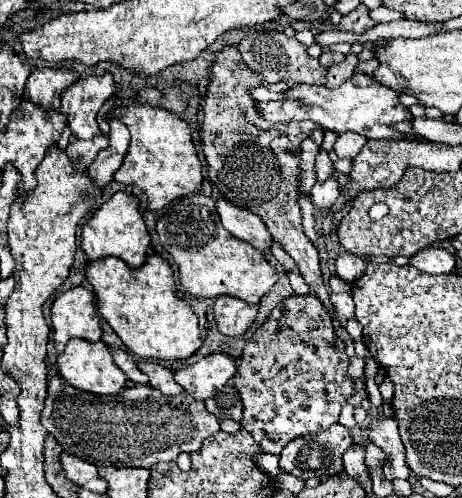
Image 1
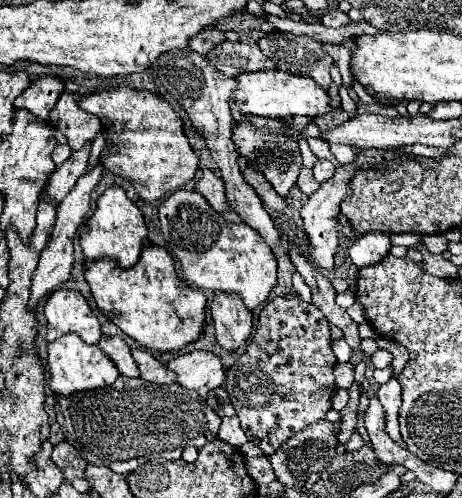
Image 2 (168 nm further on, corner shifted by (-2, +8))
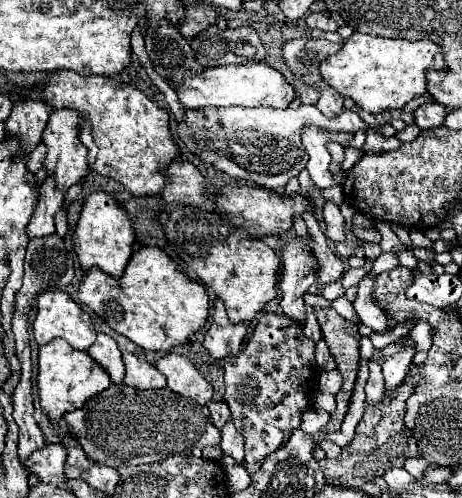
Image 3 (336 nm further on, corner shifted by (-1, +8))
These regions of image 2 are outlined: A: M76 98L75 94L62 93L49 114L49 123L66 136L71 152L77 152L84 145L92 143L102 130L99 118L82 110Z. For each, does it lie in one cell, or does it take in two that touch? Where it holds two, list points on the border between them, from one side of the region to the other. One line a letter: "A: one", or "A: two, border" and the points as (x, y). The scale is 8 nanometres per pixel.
A: one

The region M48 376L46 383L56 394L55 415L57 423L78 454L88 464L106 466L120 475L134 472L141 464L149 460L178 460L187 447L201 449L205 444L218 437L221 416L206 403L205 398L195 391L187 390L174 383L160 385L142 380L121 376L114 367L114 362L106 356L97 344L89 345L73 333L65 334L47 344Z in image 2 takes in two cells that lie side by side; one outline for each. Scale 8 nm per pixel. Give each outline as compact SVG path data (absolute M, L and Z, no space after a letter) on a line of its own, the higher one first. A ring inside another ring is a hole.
M73 333L65 334L47 344L48 352L48 376L46 383L56 397L68 397L77 392L105 388L114 384L121 375L114 367L114 362L106 356L97 344L89 345Z
M121 375L114 384L105 388L77 392L68 397L57 397L55 412L65 441L78 450L80 457L88 464L106 466L120 475L134 472L135 468L149 460L178 460L187 447L201 449L218 437L221 426L221 416L218 416L206 403L205 398L195 391L187 390L175 381L160 385L142 380L140 377L128 378Z

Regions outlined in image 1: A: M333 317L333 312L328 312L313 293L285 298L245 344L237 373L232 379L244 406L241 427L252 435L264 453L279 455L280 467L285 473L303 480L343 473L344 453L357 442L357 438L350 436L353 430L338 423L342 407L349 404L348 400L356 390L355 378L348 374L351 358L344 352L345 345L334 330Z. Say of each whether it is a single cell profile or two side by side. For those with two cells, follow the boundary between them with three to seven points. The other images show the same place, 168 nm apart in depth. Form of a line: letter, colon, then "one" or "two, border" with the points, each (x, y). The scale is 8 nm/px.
A: two, border (337, 423), (334, 422), (317, 433), (296, 436), (279, 454)

